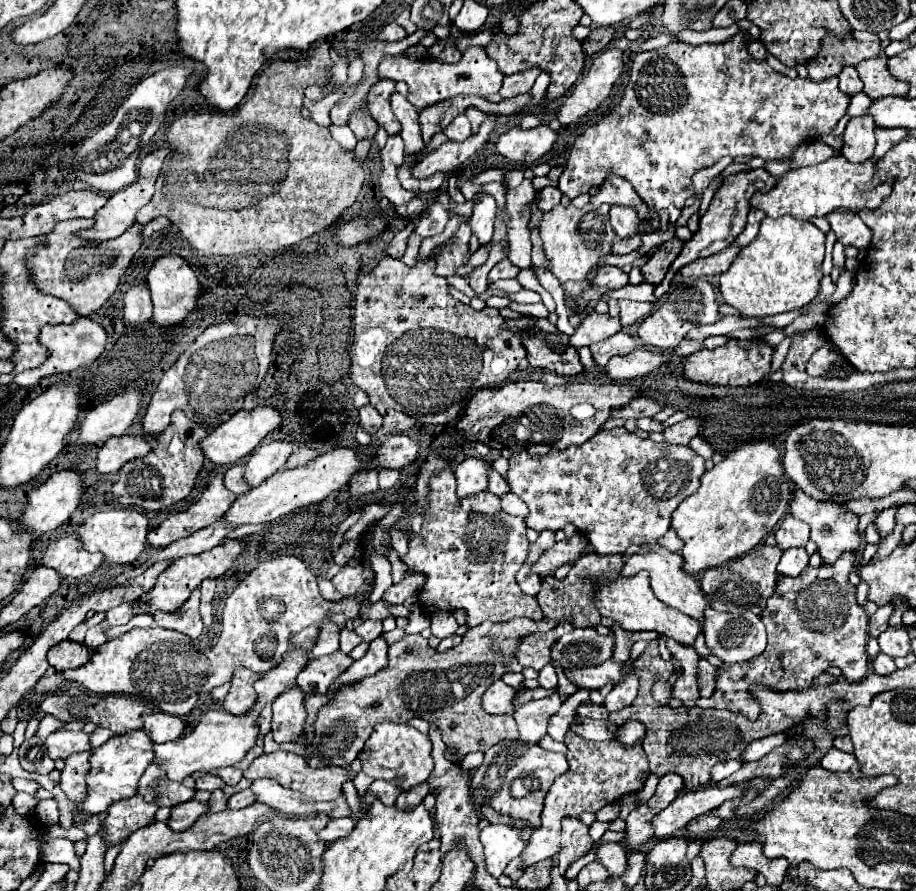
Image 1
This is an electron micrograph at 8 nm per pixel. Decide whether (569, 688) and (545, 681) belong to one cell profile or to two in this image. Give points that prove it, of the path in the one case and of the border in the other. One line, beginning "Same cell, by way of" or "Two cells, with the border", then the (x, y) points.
Two cells, with the border (551, 663), (551, 665), (553, 665), (557, 673), (558, 686), (556, 688)

